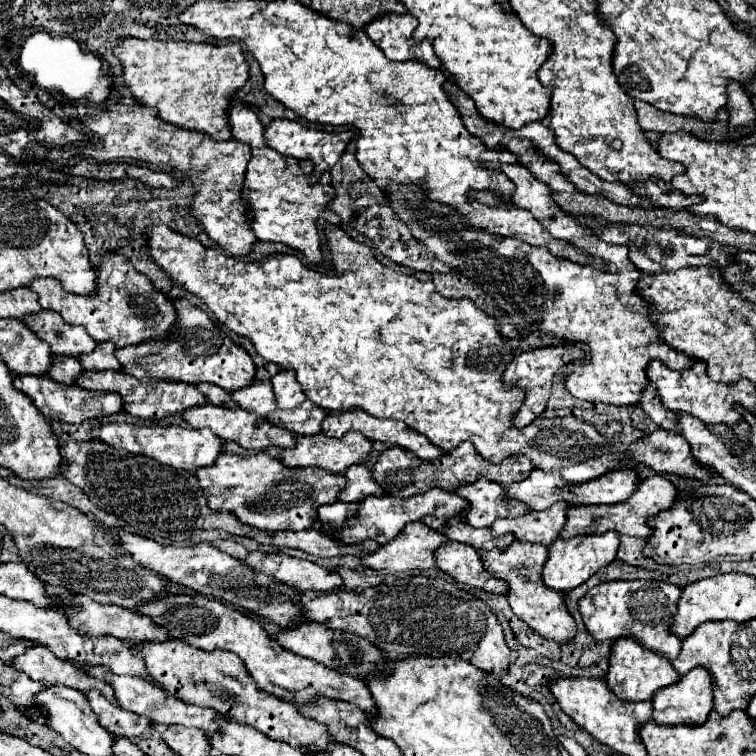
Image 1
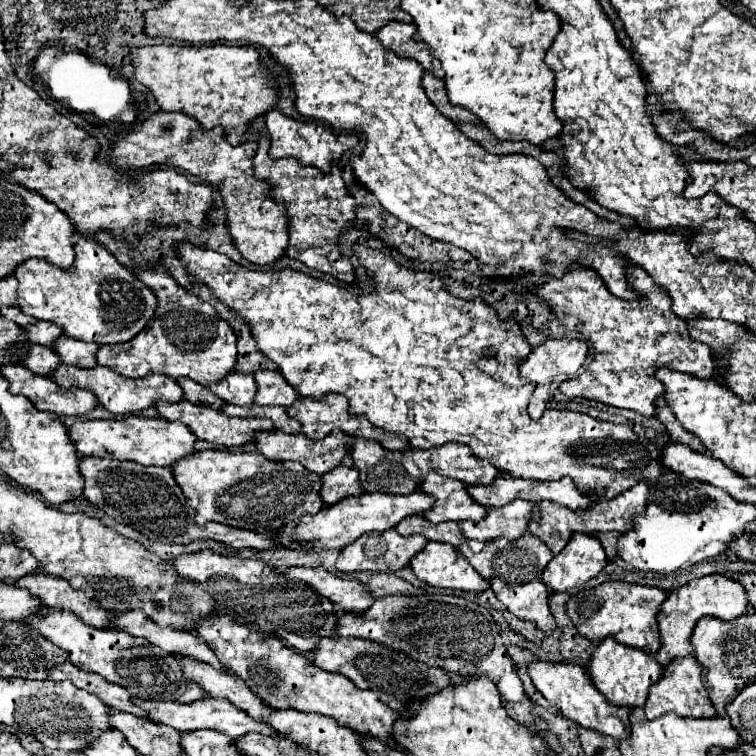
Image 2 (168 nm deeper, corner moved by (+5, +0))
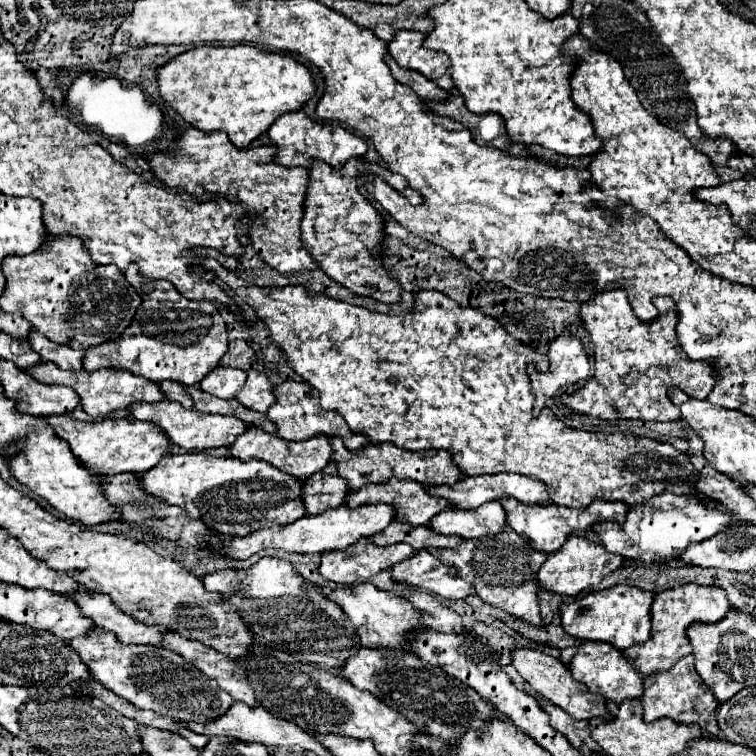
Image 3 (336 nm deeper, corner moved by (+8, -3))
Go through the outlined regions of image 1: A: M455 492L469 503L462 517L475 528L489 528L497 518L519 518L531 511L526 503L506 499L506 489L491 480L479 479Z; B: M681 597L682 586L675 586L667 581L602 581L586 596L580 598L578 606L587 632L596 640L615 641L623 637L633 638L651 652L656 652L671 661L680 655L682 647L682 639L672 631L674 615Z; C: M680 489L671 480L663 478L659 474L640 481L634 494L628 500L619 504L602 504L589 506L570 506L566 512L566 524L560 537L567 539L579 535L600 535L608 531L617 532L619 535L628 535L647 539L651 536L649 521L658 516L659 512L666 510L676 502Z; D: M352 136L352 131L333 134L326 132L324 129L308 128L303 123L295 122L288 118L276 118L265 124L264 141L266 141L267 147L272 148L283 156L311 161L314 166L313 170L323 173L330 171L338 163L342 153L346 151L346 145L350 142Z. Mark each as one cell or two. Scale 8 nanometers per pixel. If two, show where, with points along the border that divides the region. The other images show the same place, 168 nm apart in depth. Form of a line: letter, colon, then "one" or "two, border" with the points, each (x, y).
A: one
B: one
C: one
D: one

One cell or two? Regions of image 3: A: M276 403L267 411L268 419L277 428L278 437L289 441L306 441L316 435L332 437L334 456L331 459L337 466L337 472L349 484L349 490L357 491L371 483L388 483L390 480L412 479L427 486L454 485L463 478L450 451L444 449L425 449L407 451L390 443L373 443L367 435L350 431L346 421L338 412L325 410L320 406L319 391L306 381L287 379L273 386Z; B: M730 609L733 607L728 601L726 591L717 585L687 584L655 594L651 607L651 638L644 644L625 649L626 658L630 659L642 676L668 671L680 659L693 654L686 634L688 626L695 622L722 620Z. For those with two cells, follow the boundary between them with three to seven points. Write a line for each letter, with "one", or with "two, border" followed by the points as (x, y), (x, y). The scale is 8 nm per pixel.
A: two, border (332, 437), (337, 435), (354, 452), (357, 452), (370, 442)
B: one

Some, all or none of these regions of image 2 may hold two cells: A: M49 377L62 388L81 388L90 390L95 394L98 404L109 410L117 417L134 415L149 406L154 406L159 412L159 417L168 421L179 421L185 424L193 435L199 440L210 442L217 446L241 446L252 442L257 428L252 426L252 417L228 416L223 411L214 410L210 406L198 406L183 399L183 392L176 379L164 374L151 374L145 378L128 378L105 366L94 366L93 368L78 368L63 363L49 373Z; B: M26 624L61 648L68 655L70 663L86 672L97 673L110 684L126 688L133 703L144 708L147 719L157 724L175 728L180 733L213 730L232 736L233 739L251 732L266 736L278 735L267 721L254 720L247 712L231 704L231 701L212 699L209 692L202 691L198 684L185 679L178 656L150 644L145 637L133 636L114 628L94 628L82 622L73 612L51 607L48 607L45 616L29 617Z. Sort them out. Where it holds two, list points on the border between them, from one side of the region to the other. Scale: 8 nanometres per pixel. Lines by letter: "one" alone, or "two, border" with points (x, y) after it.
A: two, border (182, 399), (177, 401), (162, 399), (153, 405)
B: two, border (132, 697), (175, 700), (180, 703), (191, 703), (194, 700), (210, 697)

